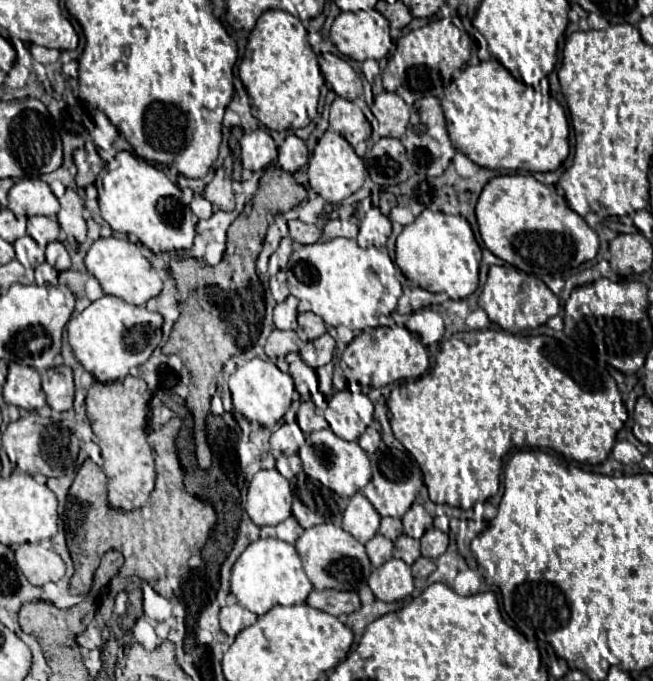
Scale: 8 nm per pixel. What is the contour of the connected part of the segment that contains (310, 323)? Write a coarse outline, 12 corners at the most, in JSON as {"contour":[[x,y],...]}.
{"contour":[[298,314],[298,326],[308,340],[326,334],[326,324],[320,316]]}

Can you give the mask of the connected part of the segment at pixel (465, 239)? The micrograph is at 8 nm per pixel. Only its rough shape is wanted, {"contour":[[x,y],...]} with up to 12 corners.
{"contour":[[424,210],[396,264],[428,292],[462,300],[482,252],[464,216]]}

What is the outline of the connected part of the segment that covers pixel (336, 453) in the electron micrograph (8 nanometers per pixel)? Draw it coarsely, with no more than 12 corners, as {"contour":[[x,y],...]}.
{"contour":[[330,428],[300,448],[306,475],[338,496],[372,478],[368,454]]}

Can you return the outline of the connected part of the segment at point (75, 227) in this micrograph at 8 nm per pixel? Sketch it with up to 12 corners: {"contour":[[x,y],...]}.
{"contour":[[68,188],[58,222],[68,242],[84,242],[82,198]]}

